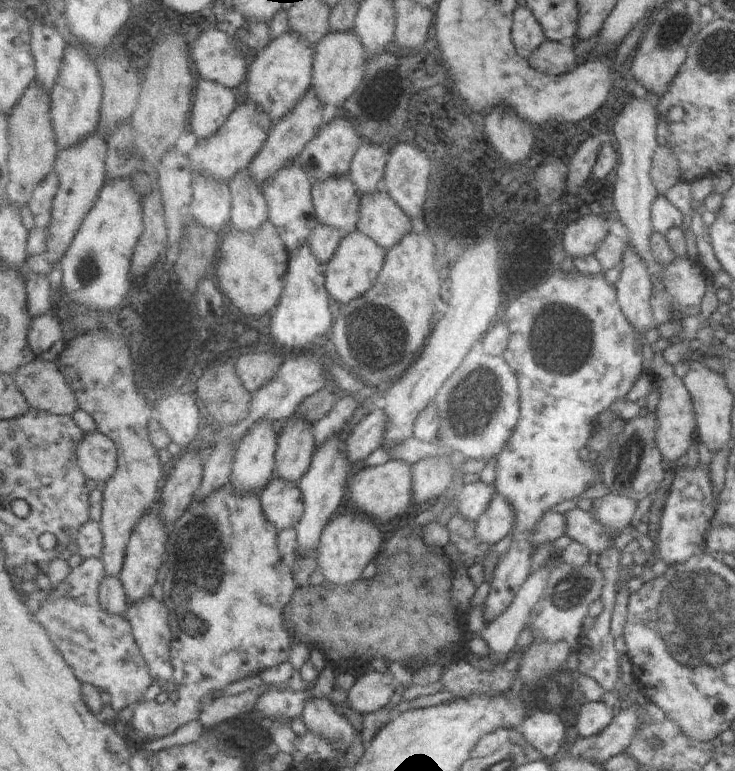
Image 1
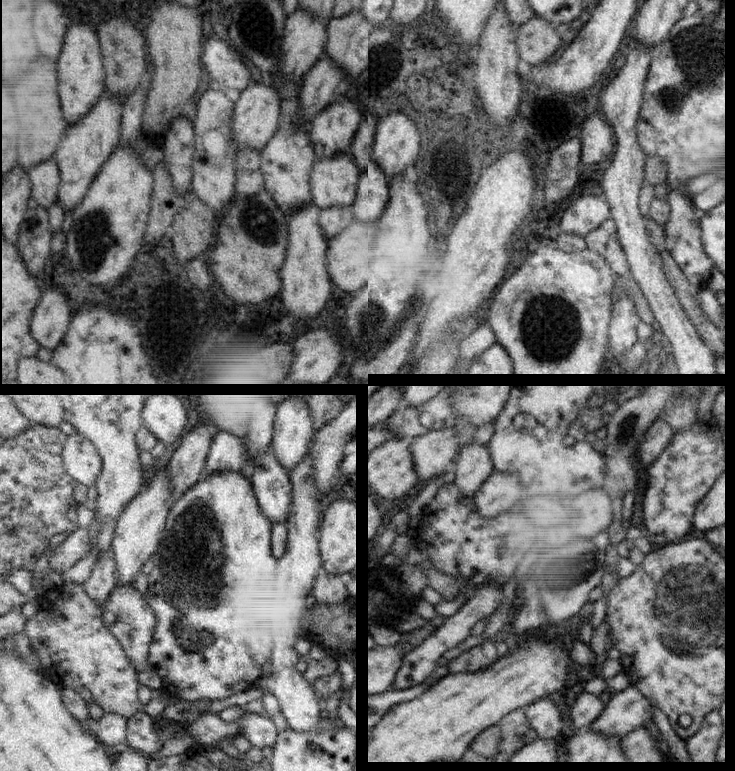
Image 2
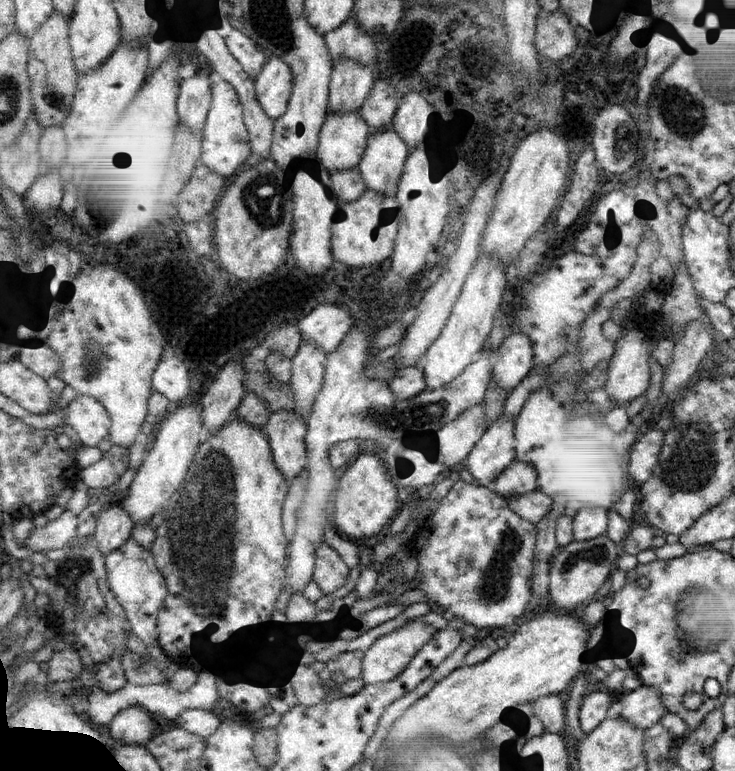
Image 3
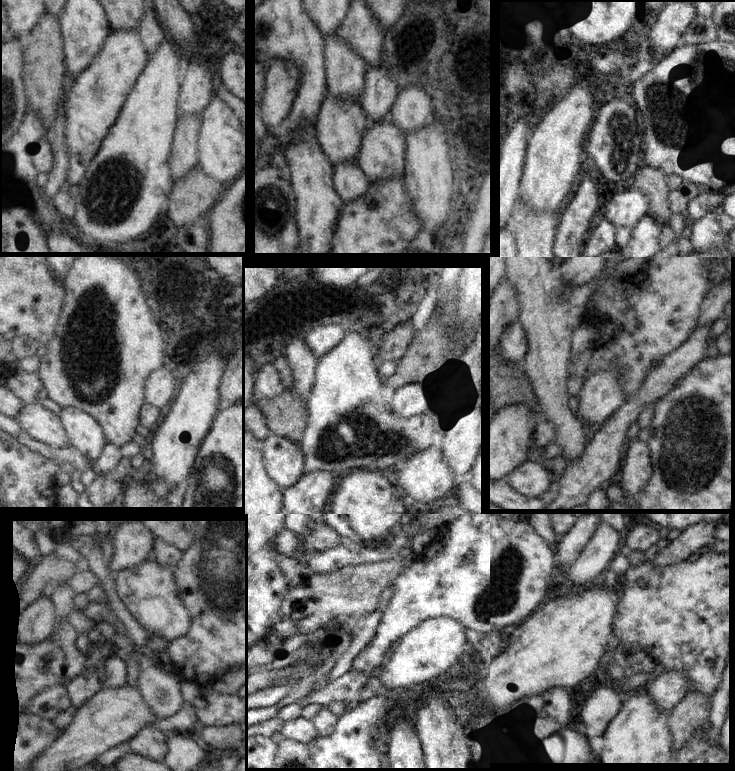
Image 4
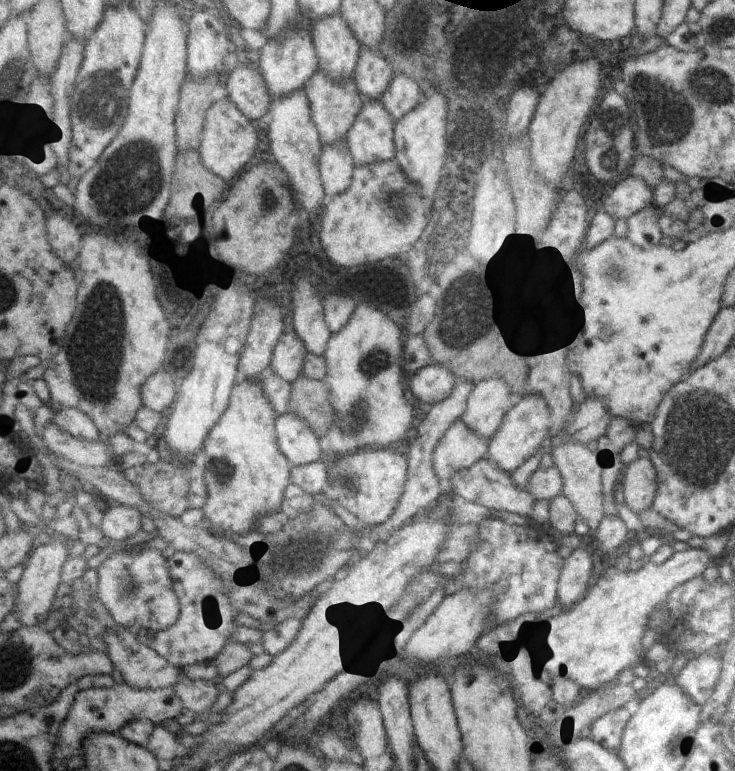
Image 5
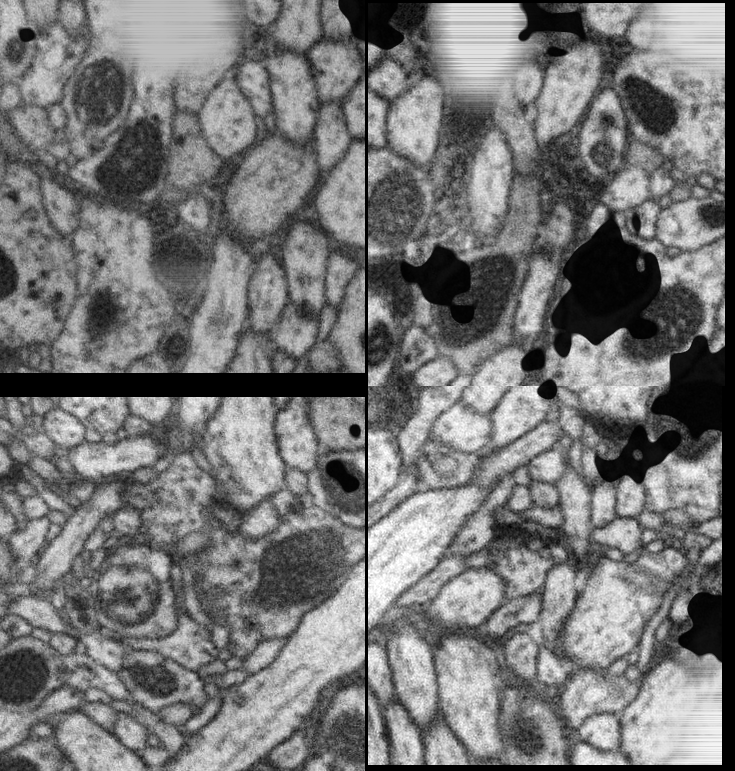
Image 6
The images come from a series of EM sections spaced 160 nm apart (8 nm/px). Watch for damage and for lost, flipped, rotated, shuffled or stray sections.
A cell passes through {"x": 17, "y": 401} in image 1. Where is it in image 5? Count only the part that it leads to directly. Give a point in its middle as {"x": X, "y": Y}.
{"x": 87, "y": 453}

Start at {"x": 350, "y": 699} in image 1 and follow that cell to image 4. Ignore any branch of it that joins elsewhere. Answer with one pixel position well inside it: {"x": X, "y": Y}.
{"x": 435, "y": 647}

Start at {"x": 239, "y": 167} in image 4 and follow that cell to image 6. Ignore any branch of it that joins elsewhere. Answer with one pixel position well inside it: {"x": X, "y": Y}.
{"x": 229, "y": 121}

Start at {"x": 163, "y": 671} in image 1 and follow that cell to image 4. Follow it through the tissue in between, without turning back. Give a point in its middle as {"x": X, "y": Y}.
{"x": 151, "y": 593}

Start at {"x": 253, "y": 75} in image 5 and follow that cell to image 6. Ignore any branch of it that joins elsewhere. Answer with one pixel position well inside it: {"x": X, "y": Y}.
{"x": 254, "y": 79}

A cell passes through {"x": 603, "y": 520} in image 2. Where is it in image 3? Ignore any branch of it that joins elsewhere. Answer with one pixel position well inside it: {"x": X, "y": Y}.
{"x": 590, "y": 522}

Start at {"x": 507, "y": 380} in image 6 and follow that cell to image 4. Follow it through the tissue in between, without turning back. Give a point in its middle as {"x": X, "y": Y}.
{"x": 464, "y": 441}

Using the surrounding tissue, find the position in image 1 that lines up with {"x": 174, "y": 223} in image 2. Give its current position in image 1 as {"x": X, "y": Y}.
{"x": 173, "y": 225}

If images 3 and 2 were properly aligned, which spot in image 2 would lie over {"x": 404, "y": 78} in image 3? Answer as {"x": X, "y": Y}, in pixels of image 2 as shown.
{"x": 381, "y": 81}

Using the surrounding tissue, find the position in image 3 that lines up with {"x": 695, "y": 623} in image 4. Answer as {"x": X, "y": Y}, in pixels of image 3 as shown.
{"x": 694, "y": 627}

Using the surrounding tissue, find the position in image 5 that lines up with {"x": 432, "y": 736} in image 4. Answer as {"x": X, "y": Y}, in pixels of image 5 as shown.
{"x": 430, "y": 740}

